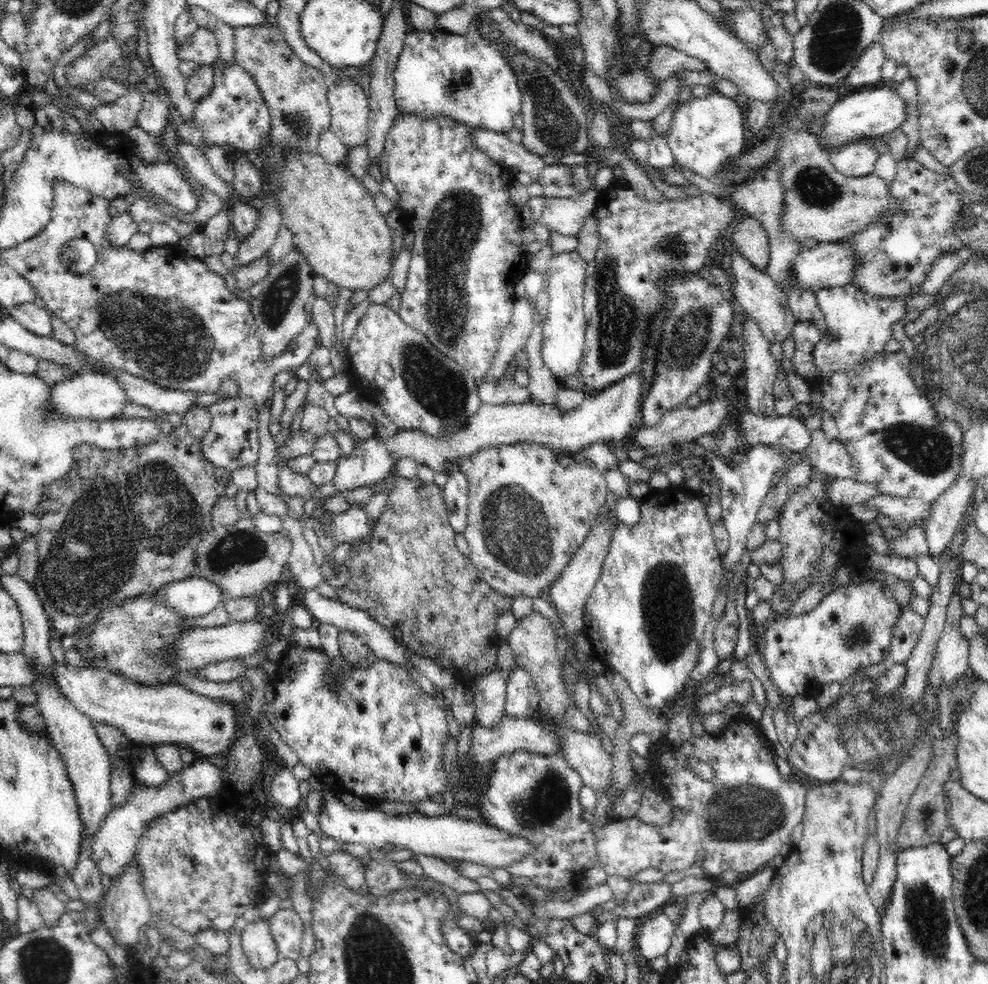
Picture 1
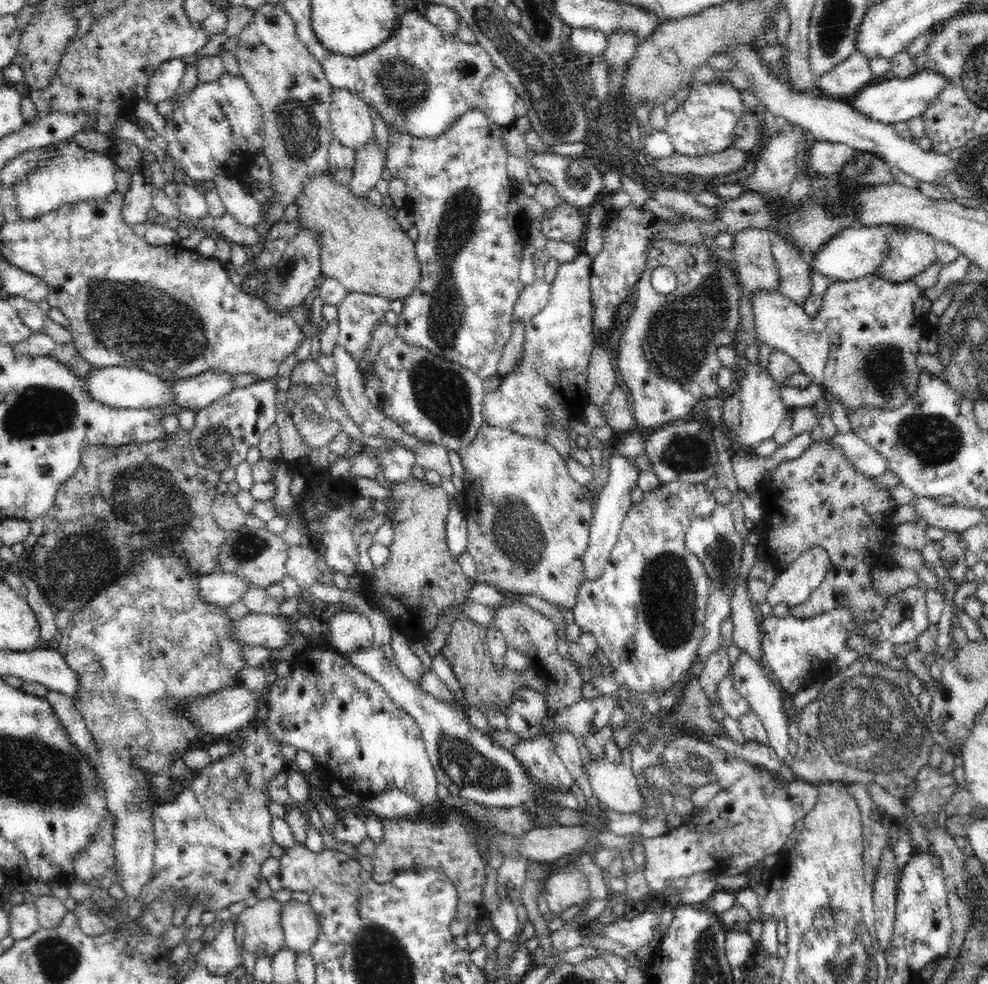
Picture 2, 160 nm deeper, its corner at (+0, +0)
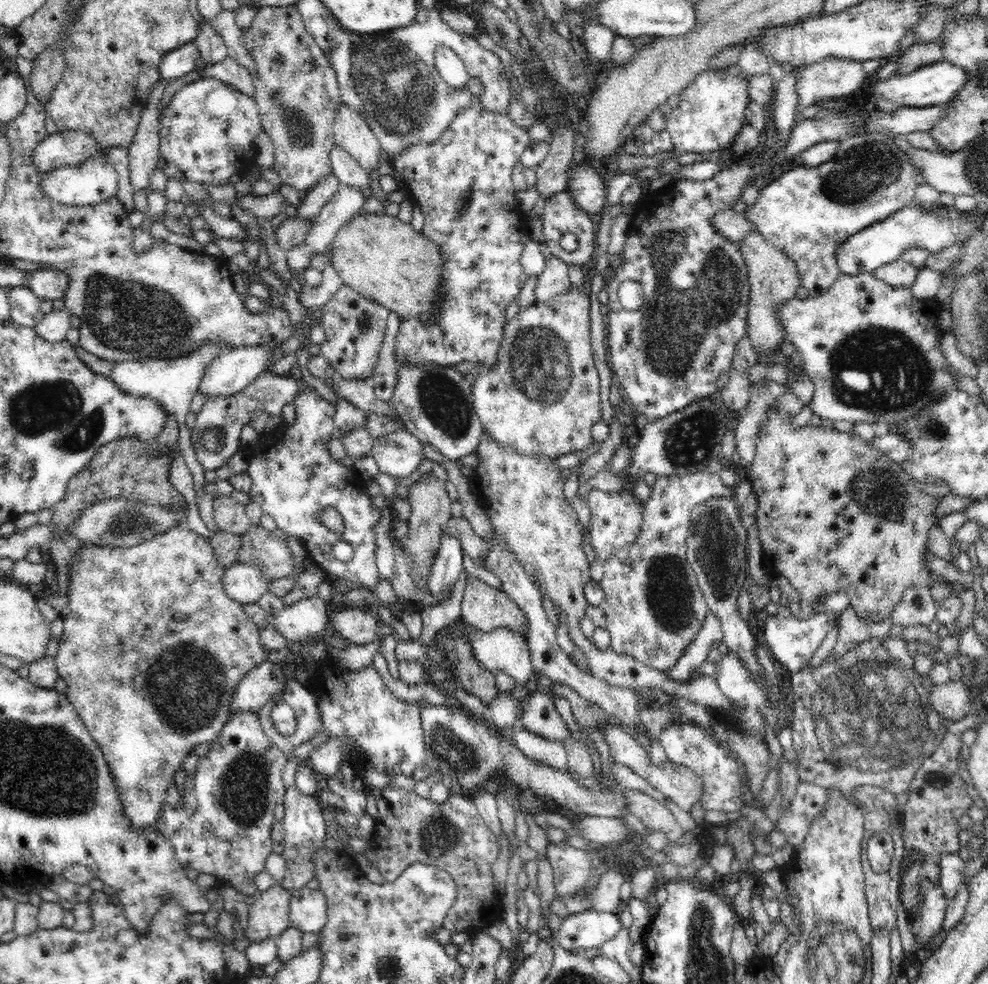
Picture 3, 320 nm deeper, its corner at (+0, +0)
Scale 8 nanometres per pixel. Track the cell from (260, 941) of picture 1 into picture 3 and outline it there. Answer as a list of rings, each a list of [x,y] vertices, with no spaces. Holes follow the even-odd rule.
[[[274,883],[268,890],[259,892],[248,910],[248,928],[243,936],[249,942],[262,942],[267,938],[277,938],[290,925],[291,892],[281,883]]]

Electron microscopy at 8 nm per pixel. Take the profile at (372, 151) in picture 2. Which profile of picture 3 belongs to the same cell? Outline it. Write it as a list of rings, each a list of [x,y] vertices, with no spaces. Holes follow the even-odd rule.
[[[340,185],[338,192],[314,218],[308,236],[298,246],[287,251],[288,266],[303,276],[304,269],[310,266],[311,256],[323,253],[332,244],[338,230],[359,214],[365,200],[360,189]]]

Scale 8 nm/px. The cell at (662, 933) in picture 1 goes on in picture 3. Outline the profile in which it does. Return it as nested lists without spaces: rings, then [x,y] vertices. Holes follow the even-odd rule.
[[[588,909],[563,917],[553,935],[564,950],[590,950],[612,940],[622,927],[618,914]]]

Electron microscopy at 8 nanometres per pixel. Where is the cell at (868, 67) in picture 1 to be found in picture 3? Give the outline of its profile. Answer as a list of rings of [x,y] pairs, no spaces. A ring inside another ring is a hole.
[[[830,57],[820,62],[811,63],[804,66],[802,72],[796,74],[796,95],[798,95],[798,104],[796,104],[796,120],[801,118],[801,110],[814,104],[820,104],[826,100],[850,99],[851,96],[862,86],[868,75],[864,73],[861,62],[842,59],[839,57]]]

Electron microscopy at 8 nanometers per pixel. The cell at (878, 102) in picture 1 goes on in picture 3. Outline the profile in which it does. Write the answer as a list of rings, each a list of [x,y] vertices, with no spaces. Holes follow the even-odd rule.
[[[941,61],[925,65],[905,76],[876,82],[875,89],[885,99],[897,104],[898,108],[928,108],[928,106],[938,106],[938,104],[947,104],[952,101],[968,81],[969,75],[964,68]]]

